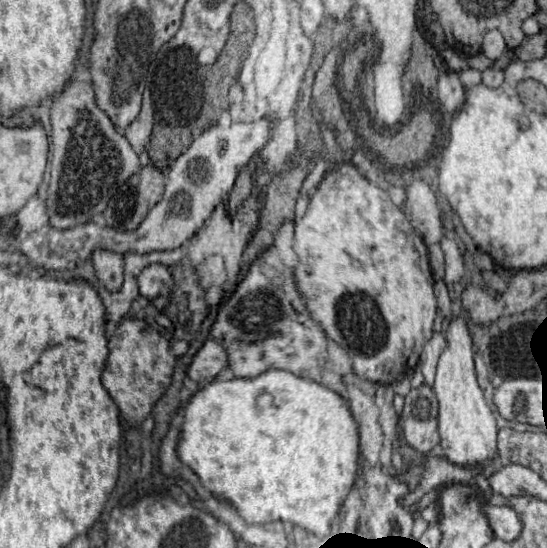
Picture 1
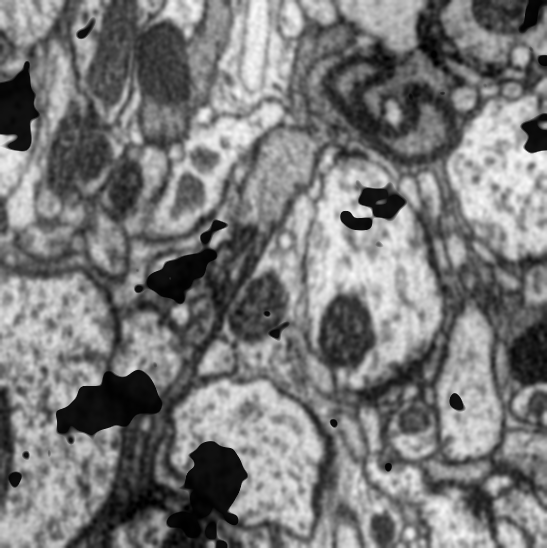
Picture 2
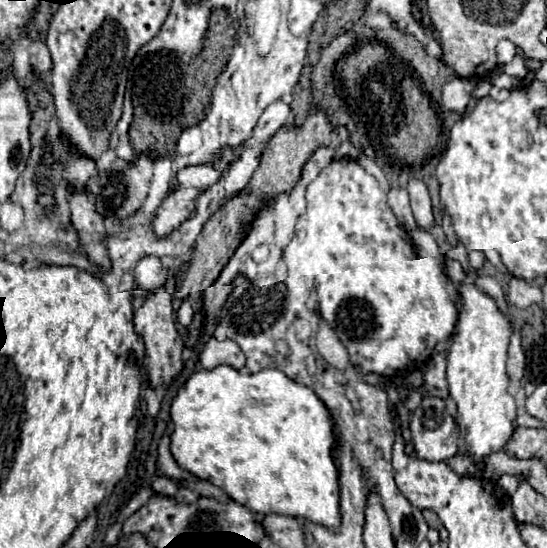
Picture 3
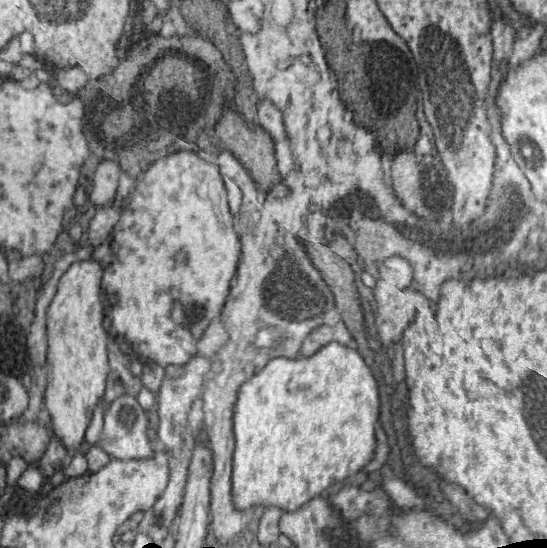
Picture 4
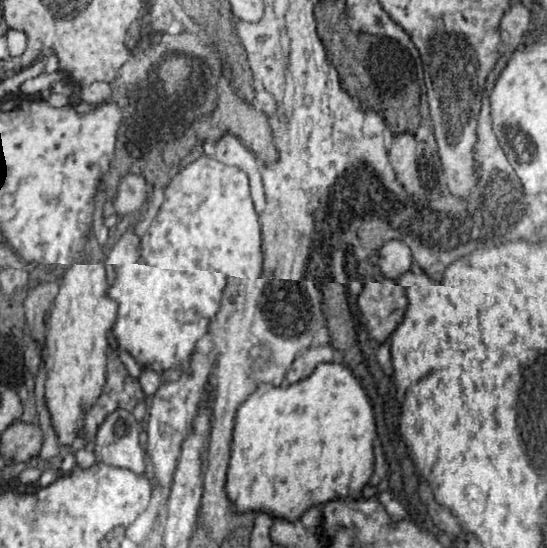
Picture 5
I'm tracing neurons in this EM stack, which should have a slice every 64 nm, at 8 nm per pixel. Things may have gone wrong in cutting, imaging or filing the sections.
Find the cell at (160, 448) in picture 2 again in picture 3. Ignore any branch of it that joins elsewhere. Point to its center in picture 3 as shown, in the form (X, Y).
(166, 462)

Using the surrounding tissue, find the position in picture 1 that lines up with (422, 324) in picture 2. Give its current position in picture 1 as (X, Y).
(420, 320)

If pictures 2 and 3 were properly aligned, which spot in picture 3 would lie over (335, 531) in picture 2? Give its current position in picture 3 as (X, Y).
(367, 531)

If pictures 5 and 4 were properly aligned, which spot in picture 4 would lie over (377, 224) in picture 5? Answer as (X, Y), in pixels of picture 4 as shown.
(374, 237)

